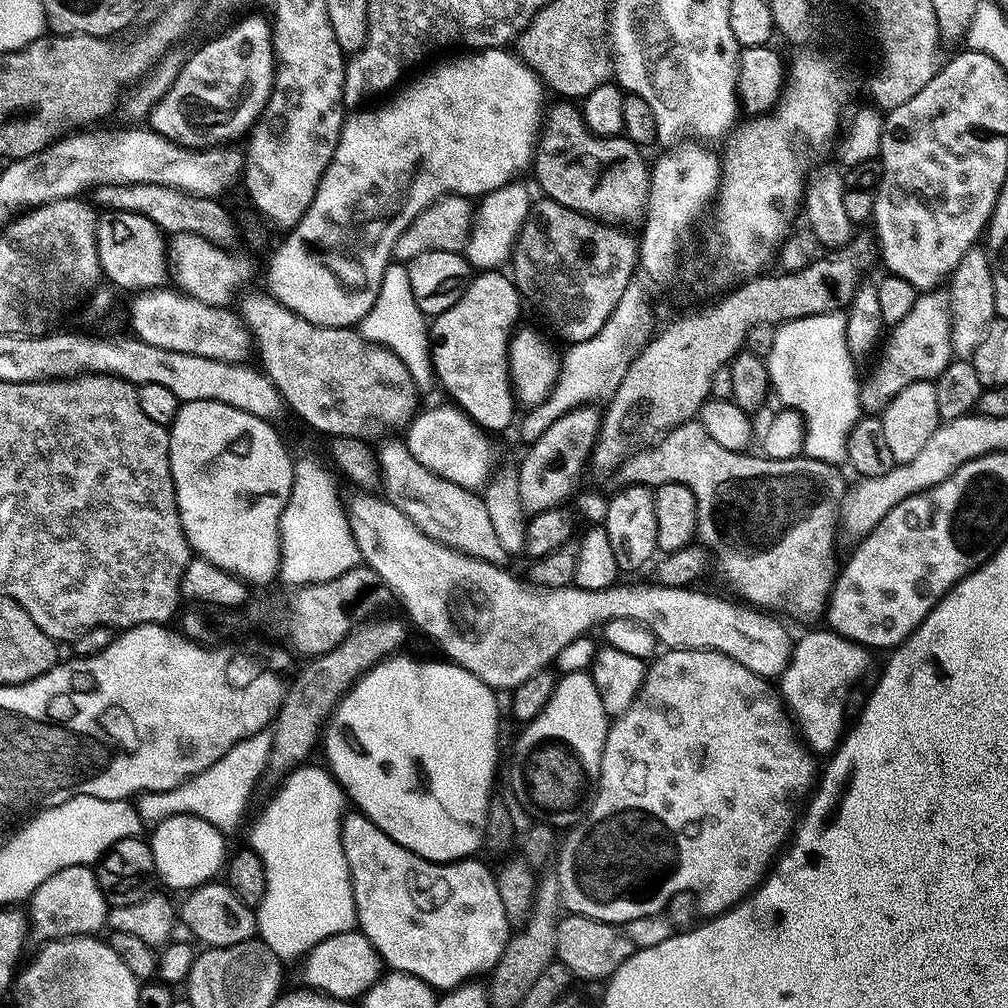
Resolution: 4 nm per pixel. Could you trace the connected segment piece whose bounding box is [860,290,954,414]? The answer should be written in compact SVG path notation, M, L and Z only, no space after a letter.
M921 291L910 314L906 314L902 322L891 325L889 332L879 349L876 365L869 370L868 377L860 380L860 406L868 414L882 413L898 392L911 383L935 381L954 358L952 315L948 312L948 297L943 291Z

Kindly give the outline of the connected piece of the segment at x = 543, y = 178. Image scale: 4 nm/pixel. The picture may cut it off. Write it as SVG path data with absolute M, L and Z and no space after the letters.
M560 102L547 109L542 120L542 131L534 153L536 180L545 197L575 212L585 212L601 222L623 225L623 220L639 221L648 206L648 186L650 183L650 164L644 161L645 154L627 136L595 136L586 126L581 109L575 103Z

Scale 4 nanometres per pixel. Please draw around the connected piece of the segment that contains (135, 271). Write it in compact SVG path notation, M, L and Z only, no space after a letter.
M105 211L96 226L100 271L112 284L120 288L141 290L158 288L169 279L168 245L165 233L142 214Z

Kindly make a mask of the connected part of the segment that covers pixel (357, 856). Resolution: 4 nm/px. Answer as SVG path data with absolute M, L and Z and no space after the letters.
M352 810L343 817L341 826L342 850L346 854L346 866L348 873L352 879L352 893L354 894L354 906L356 907L356 924L359 931L373 944L374 950L381 956L383 963L387 965L393 972L405 972L414 978L418 978L422 982L429 984L433 990L451 990L459 988L461 984L471 981L473 978L480 978L483 974L491 973L496 963L502 958L502 954L508 945L508 937L510 935L510 925L508 923L508 915L502 906L502 897L498 894L498 886L496 885L496 877L493 869L487 868L482 861L476 860L480 858L465 858L462 860L453 860L451 862L441 862L438 860L427 860L418 854L414 854L410 850L406 850L406 846L402 846L398 842L394 842L390 837L378 826L374 826L374 822L370 822L370 818L365 816L359 810Z

